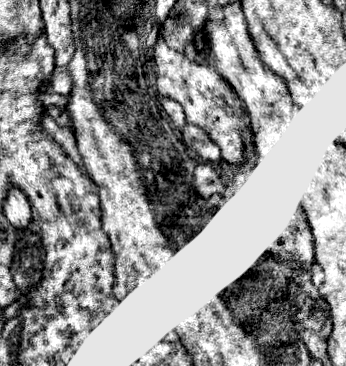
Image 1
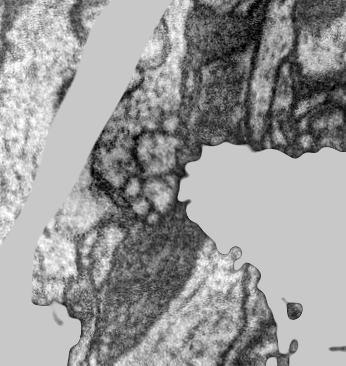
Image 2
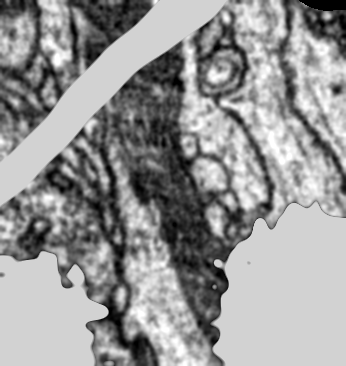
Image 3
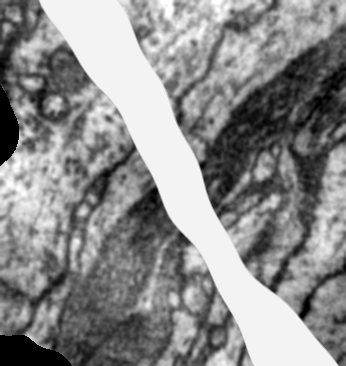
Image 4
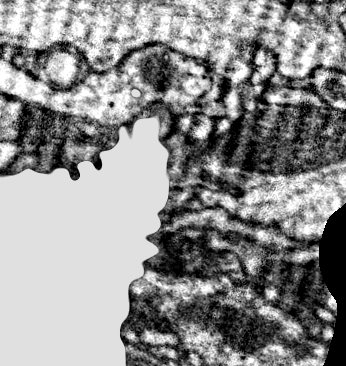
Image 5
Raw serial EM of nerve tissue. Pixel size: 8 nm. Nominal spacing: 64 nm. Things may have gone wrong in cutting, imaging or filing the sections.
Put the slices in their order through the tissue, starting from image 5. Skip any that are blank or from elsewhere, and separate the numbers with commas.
5, 2, 3, 1, 4

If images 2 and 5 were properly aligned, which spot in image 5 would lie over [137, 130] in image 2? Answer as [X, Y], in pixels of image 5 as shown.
[147, 92]

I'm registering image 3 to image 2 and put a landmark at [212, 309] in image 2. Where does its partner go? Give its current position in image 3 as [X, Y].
[154, 330]

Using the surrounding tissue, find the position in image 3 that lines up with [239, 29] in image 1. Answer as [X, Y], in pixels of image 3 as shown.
[274, 82]

